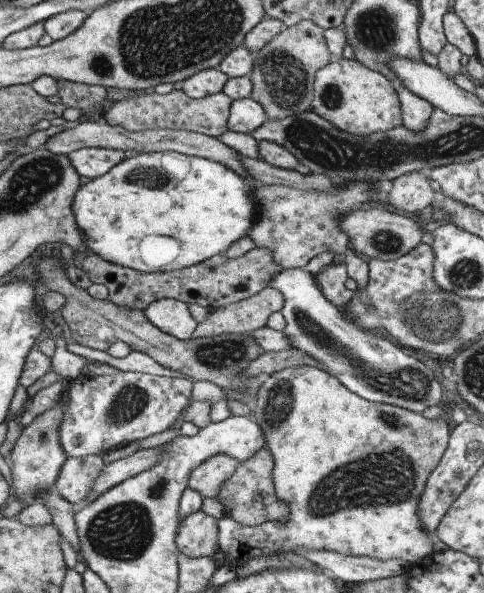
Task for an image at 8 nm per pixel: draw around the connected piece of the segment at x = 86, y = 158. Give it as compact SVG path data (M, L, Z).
M87 147L80 148L67 155L70 165L82 177L94 179L104 175L113 165L123 160L124 152L122 150Z

